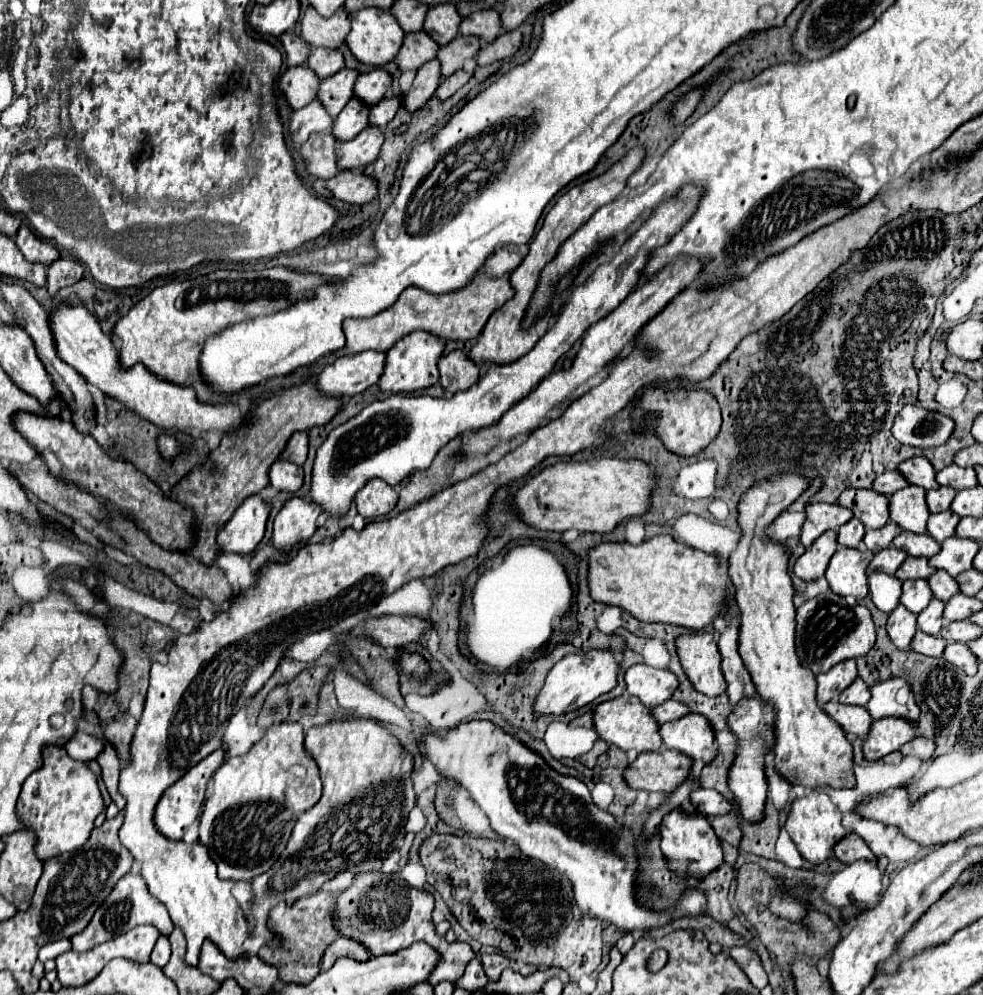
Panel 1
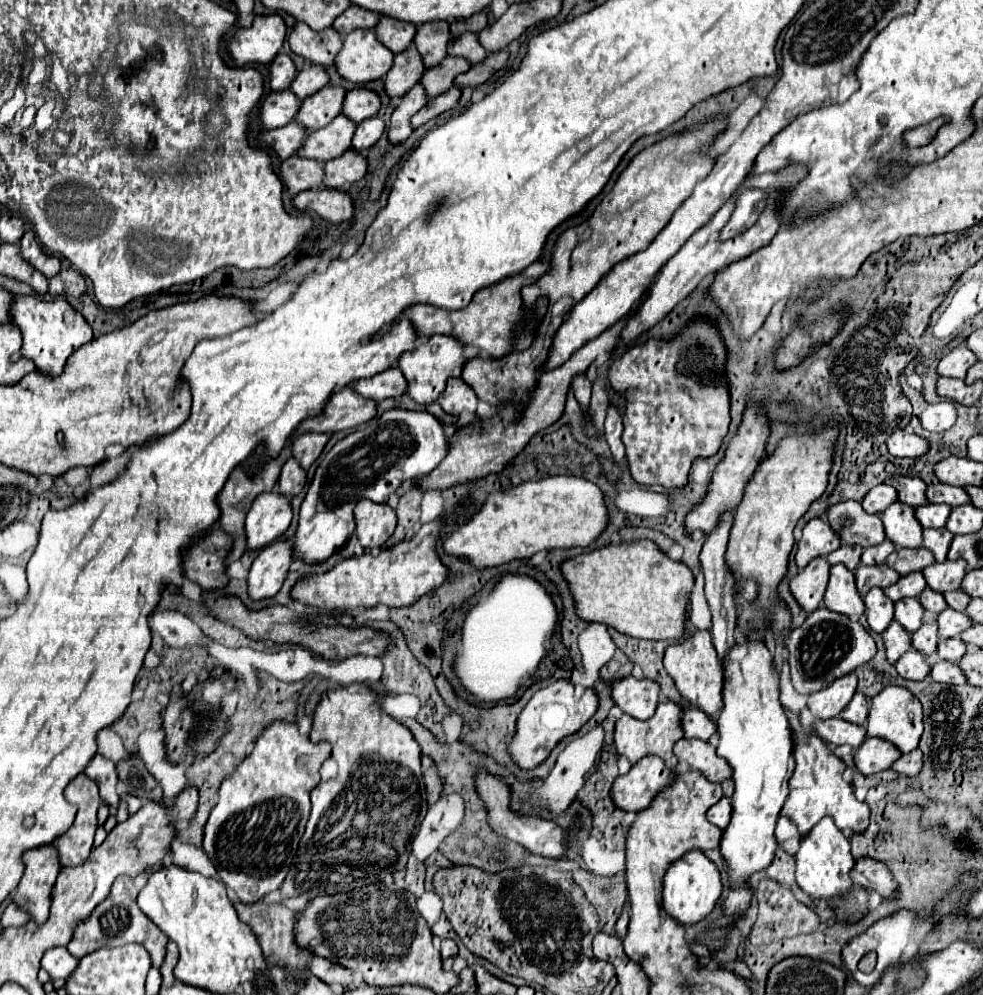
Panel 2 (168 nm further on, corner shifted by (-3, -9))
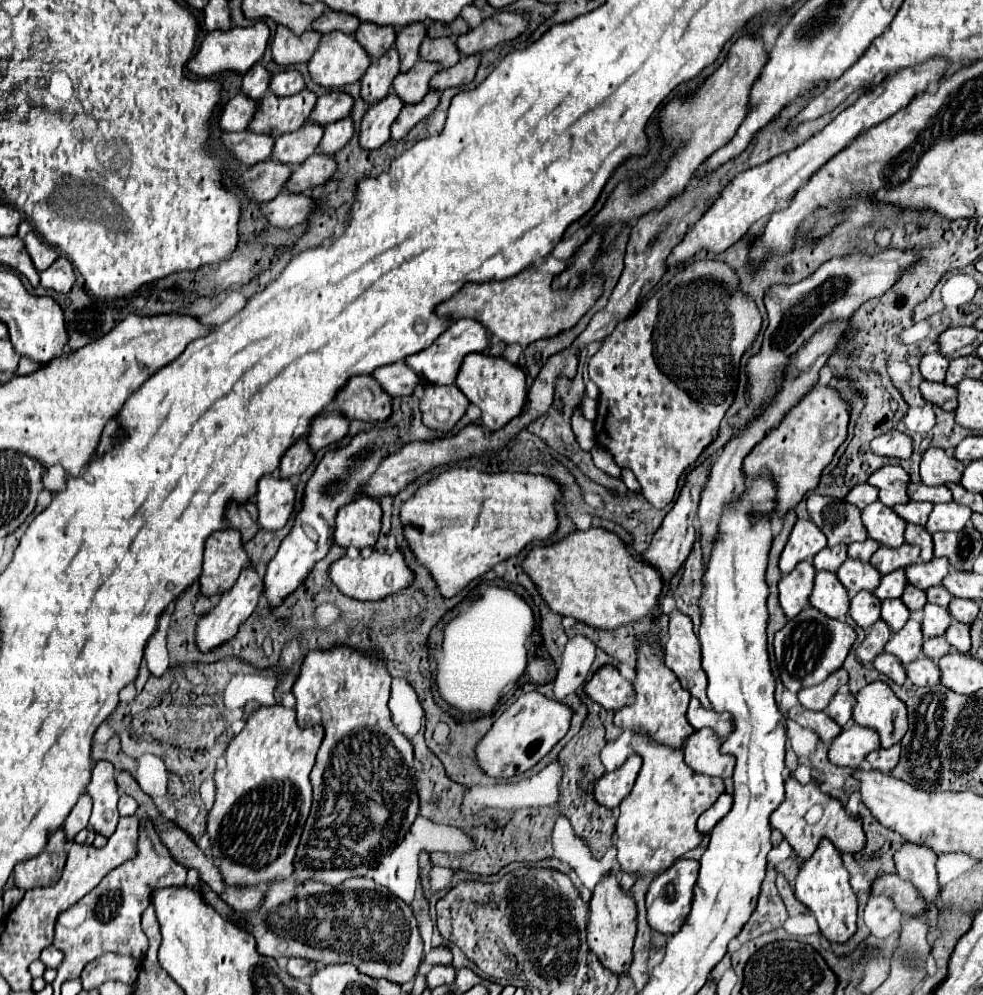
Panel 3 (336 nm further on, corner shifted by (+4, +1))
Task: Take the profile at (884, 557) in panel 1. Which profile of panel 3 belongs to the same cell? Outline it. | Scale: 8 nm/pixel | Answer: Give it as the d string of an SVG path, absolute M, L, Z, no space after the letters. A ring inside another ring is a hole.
M847 557L845 563L837 571L837 577L847 587L849 597L853 597L863 589L875 591L875 587L879 585L883 575L879 571L875 571L875 567L871 567L869 563L863 563L863 561Z

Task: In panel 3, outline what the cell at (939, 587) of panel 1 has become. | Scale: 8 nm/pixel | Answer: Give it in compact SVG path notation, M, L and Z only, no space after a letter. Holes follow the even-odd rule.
M907 585L907 589L905 589L905 593L901 595L901 599L903 599L903 603L905 603L911 611L921 609L921 607L927 603L925 591L919 591L917 587L909 587L909 585Z

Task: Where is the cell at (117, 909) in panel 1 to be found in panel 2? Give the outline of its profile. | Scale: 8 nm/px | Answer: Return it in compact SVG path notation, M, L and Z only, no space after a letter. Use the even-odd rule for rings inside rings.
M144 871L138 877L118 877L110 889L110 895L102 901L102 905L98 905L88 919L80 921L74 927L74 935L68 943L68 951L74 957L84 957L84 955L88 955L96 949L102 949L102 947L118 947L118 945L138 943L150 953L152 967L160 967L162 957L166 955L168 937L136 905L136 897L138 897L140 889L146 885L148 877L150 877L150 871Z

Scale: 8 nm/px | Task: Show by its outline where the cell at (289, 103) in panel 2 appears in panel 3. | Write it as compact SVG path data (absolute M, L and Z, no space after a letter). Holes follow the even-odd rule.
M235 95L221 113L221 129L223 131L245 131L247 123L251 123L251 115L255 115L255 107L259 101L247 99L247 95Z

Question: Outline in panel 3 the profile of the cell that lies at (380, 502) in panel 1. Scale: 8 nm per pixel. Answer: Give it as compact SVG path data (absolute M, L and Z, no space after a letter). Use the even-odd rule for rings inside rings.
M361 495L341 507L335 519L335 543L343 547L373 547L381 531L381 505L377 499Z

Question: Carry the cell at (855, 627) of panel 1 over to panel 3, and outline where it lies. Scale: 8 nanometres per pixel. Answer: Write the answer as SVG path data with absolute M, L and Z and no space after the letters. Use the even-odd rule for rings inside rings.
M813 607L803 609L795 619L789 619L785 623L785 627L775 633L775 643L773 643L775 659L779 665L781 681L783 681L785 689L797 693L803 687L825 681L833 671L837 671L843 665L855 639L857 639L857 633L851 625L847 625L839 619L831 619L831 617L815 611Z

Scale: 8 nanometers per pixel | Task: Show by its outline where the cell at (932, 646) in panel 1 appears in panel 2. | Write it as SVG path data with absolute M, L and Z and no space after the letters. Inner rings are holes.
M910 649L908 653L904 653L896 663L894 663L896 671L900 677L910 679L910 681L922 681L926 679L926 673L930 673L930 665L928 659L922 657L922 653L914 653L914 649Z

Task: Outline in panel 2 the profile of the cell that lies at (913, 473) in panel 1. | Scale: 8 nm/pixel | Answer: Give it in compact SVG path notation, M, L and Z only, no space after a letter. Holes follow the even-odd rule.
M890 477L884 481L886 485L892 485L898 493L898 501L910 507L920 507L926 505L926 483L918 477Z

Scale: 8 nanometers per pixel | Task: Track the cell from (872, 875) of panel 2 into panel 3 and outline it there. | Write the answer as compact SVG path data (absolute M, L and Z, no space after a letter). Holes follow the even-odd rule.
M877 875L877 879L871 883L871 895L889 897L895 903L895 907L905 915L919 915L919 911L925 909L925 901L919 897L915 887L911 887L911 883L905 883L897 875Z

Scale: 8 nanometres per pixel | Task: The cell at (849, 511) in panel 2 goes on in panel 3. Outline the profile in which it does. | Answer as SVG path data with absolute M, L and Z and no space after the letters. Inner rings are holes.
M811 493L807 497L807 509L813 523L827 535L829 547L867 539L867 529L861 521L861 509L845 499L831 499Z

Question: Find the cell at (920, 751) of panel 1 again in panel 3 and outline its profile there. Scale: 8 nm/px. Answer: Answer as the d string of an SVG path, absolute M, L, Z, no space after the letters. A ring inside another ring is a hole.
M899 745L889 747L889 749L877 749L877 751L873 751L873 753L867 755L867 763L873 769L877 769L877 771L889 773L899 763L899 753L901 753L901 747Z

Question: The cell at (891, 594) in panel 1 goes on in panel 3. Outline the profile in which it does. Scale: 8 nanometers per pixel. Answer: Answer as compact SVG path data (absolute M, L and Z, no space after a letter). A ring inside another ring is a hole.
M859 591L853 599L851 599L851 609L849 609L853 621L863 627L869 629L875 621L879 621L881 617L881 601L875 599L875 595L871 591Z

